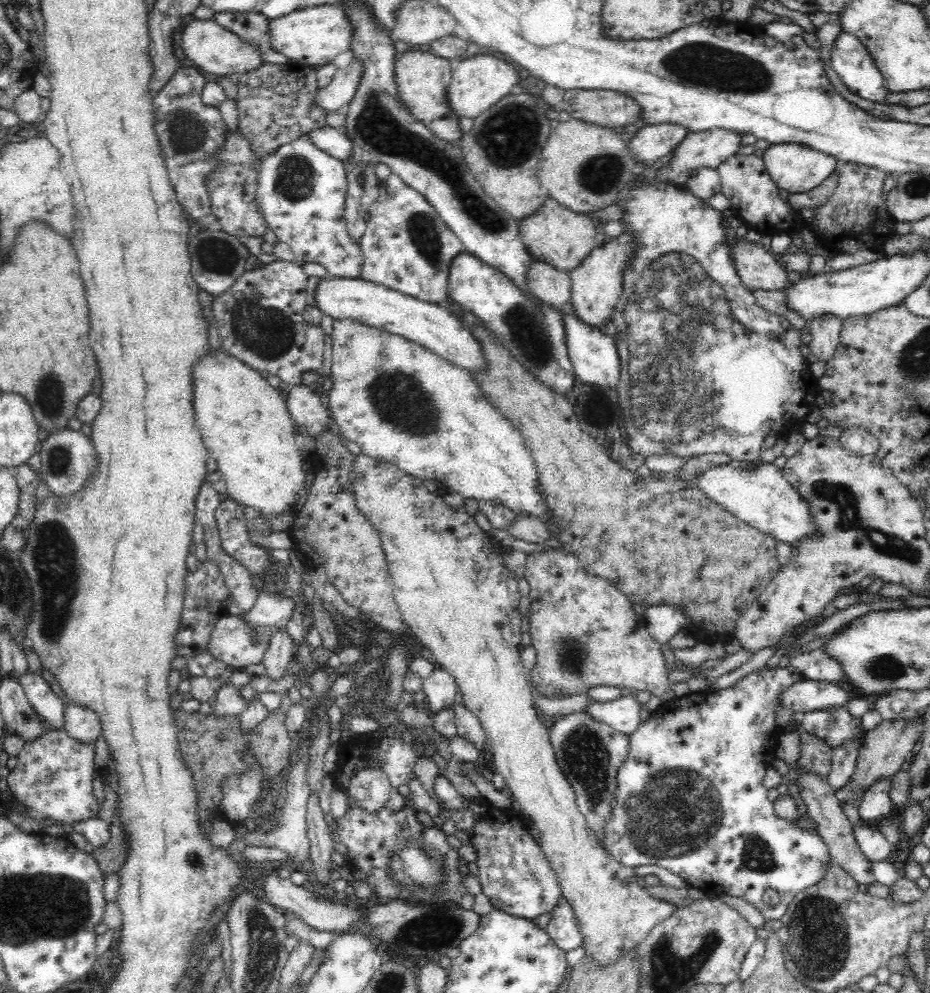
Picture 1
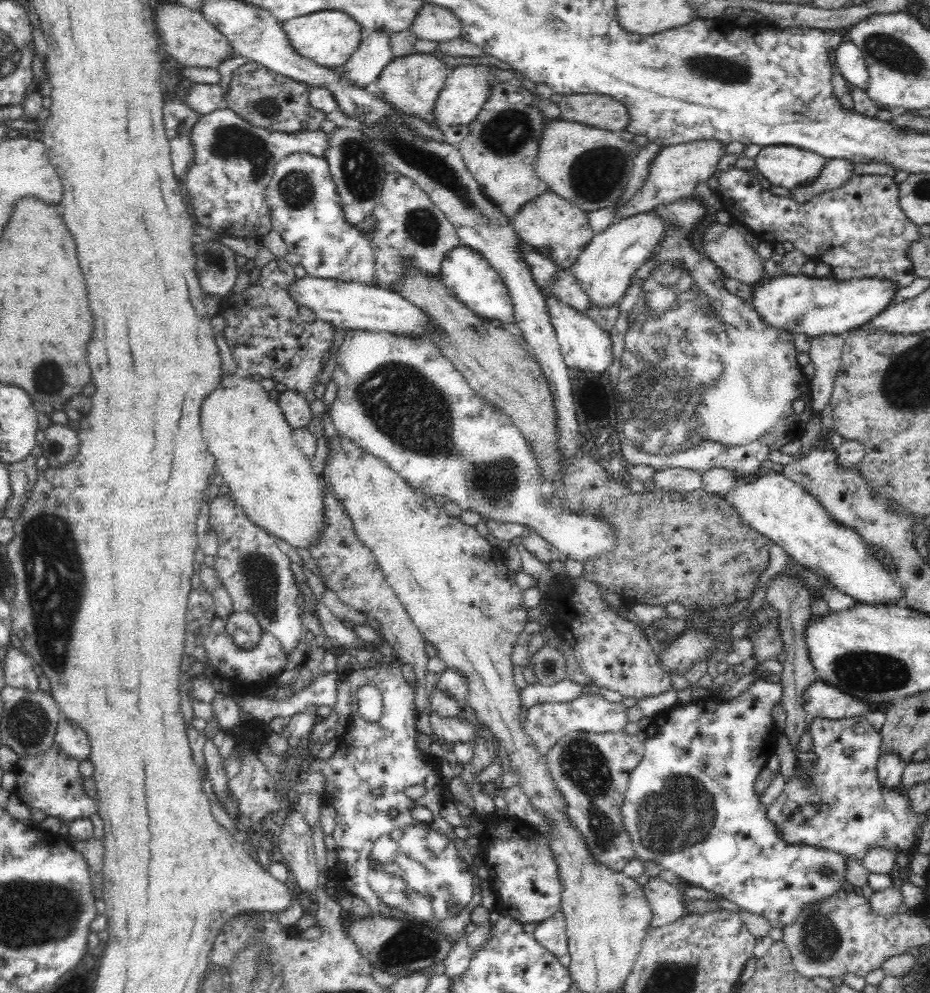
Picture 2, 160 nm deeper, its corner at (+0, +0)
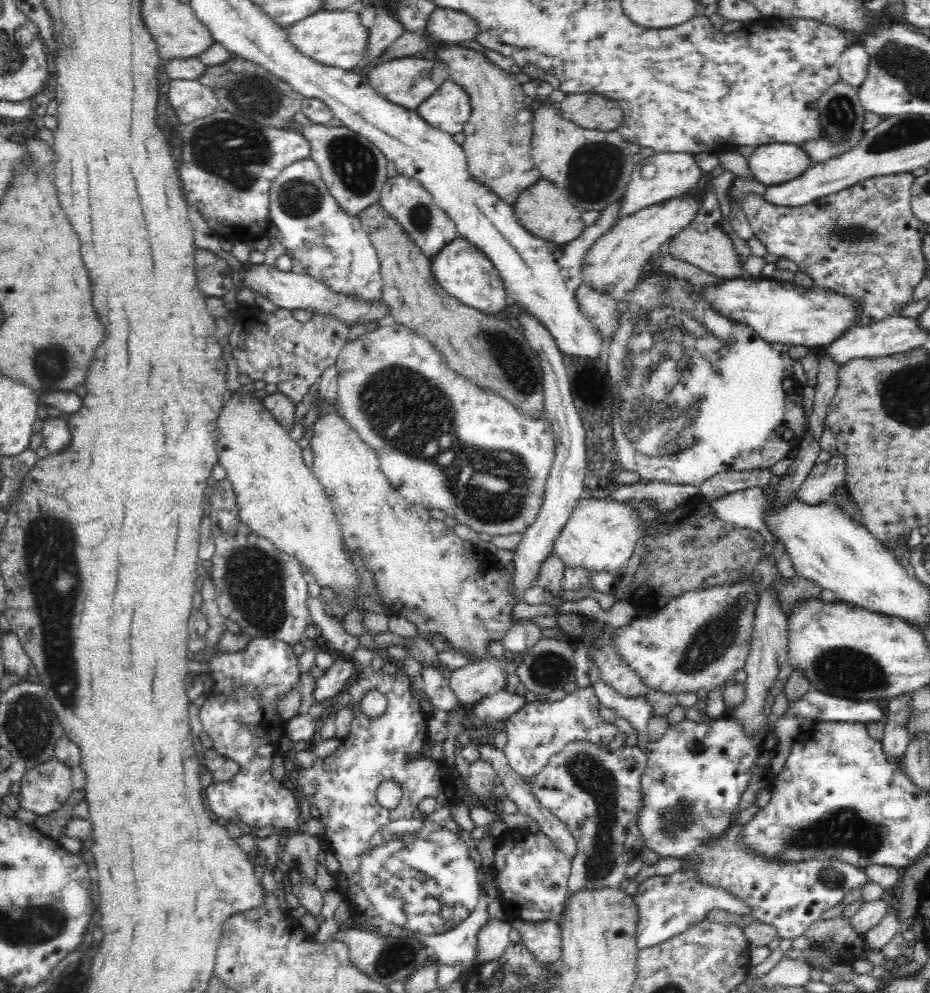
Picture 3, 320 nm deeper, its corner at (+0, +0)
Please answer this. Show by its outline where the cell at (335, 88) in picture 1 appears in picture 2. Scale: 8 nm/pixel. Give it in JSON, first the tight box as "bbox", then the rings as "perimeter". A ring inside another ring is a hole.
{"bbox":[341,30,394,89],"perimeter":[[[374,30],[370,36],[363,38],[360,46],[341,68],[342,75],[350,83],[364,89],[374,84],[382,70],[394,59],[390,46],[391,34],[387,30]]]}

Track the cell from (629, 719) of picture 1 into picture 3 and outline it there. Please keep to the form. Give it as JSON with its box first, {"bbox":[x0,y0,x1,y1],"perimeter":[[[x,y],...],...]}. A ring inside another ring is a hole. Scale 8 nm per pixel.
{"bbox":[503,685,617,783],"perimeter":[[[590,685],[567,693],[562,700],[556,702],[526,703],[503,723],[508,735],[508,743],[503,751],[512,770],[528,783],[548,759],[558,754],[567,744],[588,741],[598,747],[606,747],[617,730],[612,723],[606,723],[600,717],[600,708],[600,702]]]}

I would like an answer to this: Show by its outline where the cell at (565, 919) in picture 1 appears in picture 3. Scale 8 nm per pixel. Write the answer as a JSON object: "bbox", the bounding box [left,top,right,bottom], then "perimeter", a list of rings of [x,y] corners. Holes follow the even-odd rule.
{"bbox":[510,919,561,965],"perimeter":[[[513,919],[510,924],[520,933],[520,944],[530,952],[535,962],[547,965],[561,959],[561,931],[555,920],[530,923]]]}

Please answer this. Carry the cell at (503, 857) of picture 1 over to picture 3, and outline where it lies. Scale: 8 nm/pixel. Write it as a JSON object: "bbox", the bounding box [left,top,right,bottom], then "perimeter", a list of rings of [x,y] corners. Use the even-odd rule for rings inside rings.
{"bbox":[490,830,571,923],"perimeter":[[[510,830],[496,841],[498,846],[490,876],[495,878],[506,921],[521,919],[540,923],[559,918],[568,897],[571,859],[540,830],[536,833]]]}

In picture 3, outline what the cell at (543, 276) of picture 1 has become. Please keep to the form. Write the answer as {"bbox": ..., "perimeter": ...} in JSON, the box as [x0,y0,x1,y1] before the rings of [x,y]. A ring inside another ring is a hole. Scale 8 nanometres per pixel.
{"bbox":[577,285,621,342],"perimeter":[[[580,285],[577,288],[577,301],[581,313],[586,320],[589,320],[602,342],[611,339],[617,332],[621,313],[616,309],[618,301],[610,295],[596,292],[588,285]]]}

